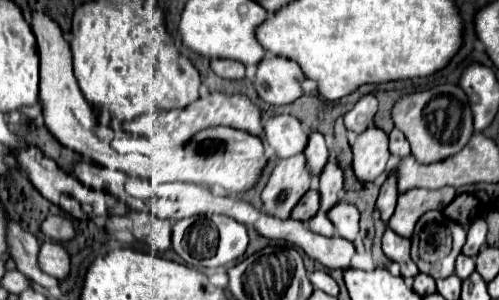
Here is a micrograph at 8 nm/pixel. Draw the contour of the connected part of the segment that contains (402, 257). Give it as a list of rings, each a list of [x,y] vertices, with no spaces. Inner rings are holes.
[[[386,229],[384,237],[382,237],[382,249],[388,259],[392,259],[396,263],[406,263],[406,265],[410,263],[410,279],[418,273],[418,267],[410,259],[410,239],[396,235],[392,229]]]

